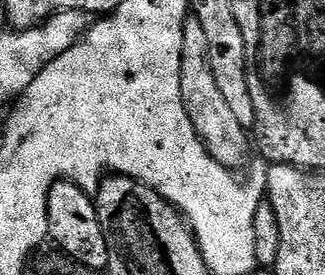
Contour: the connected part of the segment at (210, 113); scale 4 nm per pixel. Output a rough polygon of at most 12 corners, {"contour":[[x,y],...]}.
{"contour":[[183,24],[181,100],[204,148],[228,170],[248,131],[217,89],[209,40]]}

